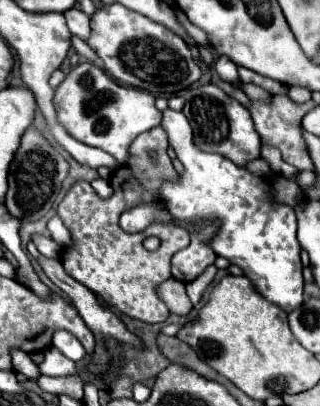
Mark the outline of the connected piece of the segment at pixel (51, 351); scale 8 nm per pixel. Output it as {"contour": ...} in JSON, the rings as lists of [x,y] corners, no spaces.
{"contour":[[[51,346],[51,348],[45,350],[43,374],[45,376],[69,376],[69,374],[75,374],[75,362],[65,358],[55,346]]]}

